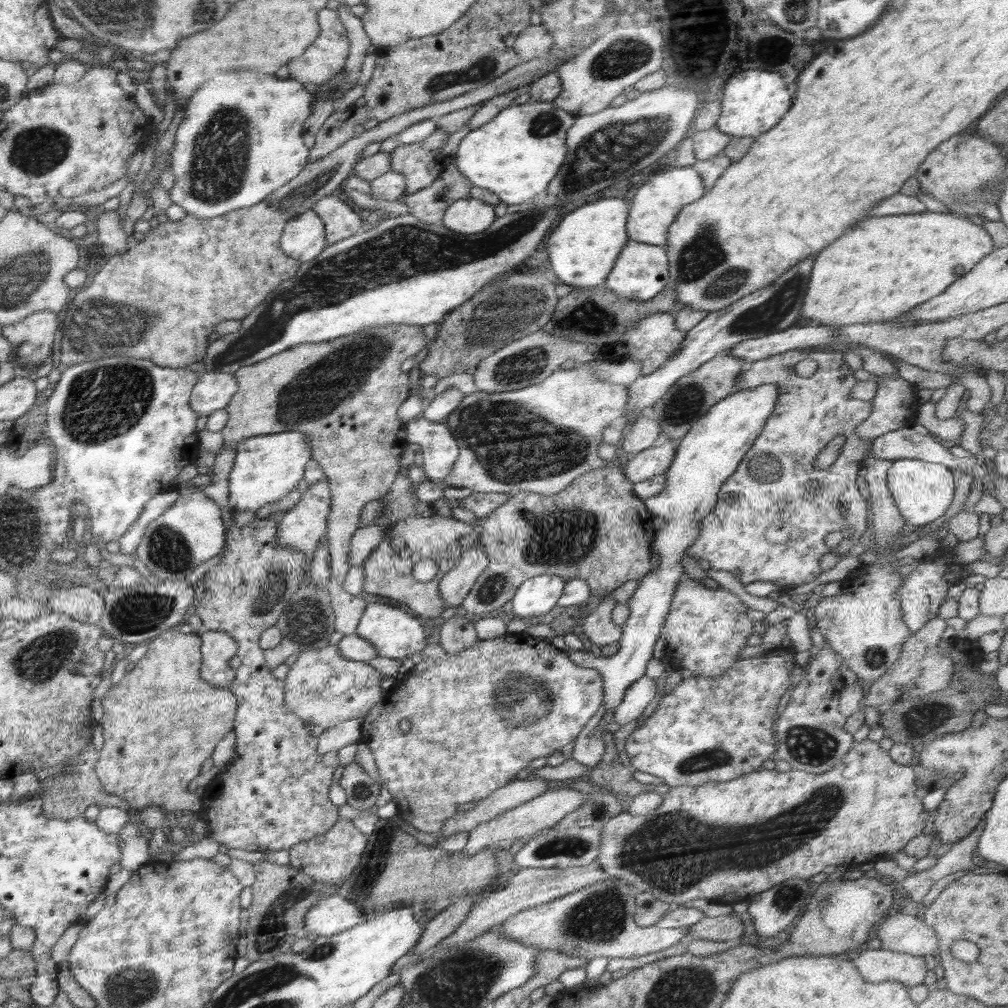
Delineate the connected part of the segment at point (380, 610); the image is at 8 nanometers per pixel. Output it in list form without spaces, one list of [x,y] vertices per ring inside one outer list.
[[[382,603],[368,605],[354,634],[374,645],[378,651],[378,657],[398,659],[402,662],[406,658],[420,656],[420,652],[427,644],[423,627],[418,618],[413,618],[410,614],[406,614],[394,606]]]

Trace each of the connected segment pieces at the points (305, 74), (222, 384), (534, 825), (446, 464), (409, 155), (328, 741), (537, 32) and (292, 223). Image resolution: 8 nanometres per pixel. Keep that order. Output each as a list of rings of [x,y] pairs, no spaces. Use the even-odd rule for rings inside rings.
[[[326,7],[318,16],[318,22],[321,25],[321,34],[315,39],[305,51],[305,54],[298,56],[298,60],[292,60],[288,64],[290,70],[290,78],[306,82],[324,84],[329,82],[331,78],[335,78],[344,66],[344,60],[348,56],[348,38],[346,38],[346,30],[344,30],[344,22],[338,18],[336,10]]]
[[[203,372],[192,390],[194,412],[208,417],[228,407],[239,386],[237,377],[228,372]]]
[[[570,786],[564,788],[554,788],[542,793],[540,796],[534,797],[528,802],[524,802],[495,816],[492,820],[487,820],[482,824],[474,827],[468,833],[468,840],[466,846],[463,848],[466,856],[472,856],[476,852],[480,852],[489,846],[497,846],[501,840],[508,840],[508,838],[515,838],[525,840],[537,833],[540,833],[546,828],[550,828],[558,824],[567,814],[576,810],[580,805],[587,801],[587,794],[583,794]]]
[[[420,418],[412,420],[406,428],[410,444],[421,446],[421,466],[428,480],[440,484],[450,474],[459,453],[458,443],[453,439],[448,425]]]
[[[435,128],[434,133],[420,143],[400,145],[392,151],[390,171],[404,175],[404,195],[410,195],[430,186],[440,177],[452,162],[452,156],[445,156],[444,146],[450,133]]]
[[[356,717],[337,724],[332,728],[324,729],[317,737],[317,753],[324,755],[330,752],[338,752],[346,746],[362,741],[363,717]]]
[[[531,24],[518,35],[514,43],[514,50],[519,58],[526,62],[549,52],[553,44],[553,36],[550,36],[543,24]]]
[[[311,209],[289,220],[281,236],[281,251],[305,263],[325,250],[326,239],[325,223]]]

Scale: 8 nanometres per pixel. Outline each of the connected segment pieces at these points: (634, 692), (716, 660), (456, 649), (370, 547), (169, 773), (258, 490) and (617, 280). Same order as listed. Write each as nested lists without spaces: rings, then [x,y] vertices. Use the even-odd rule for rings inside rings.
[[[647,675],[638,678],[638,682],[630,684],[630,688],[626,688],[624,692],[624,698],[613,712],[613,723],[616,727],[637,720],[656,696],[657,690],[655,680]]]
[[[692,579],[678,581],[670,605],[670,613],[666,614],[666,621],[660,631],[660,636],[668,640],[664,660],[668,663],[674,662],[674,670],[680,670],[694,677],[714,678],[724,674],[731,664],[739,660],[740,651],[748,646],[748,638],[754,634],[756,621],[748,619],[749,611],[750,607],[746,607],[738,596],[726,589],[712,590],[700,581]]]
[[[470,616],[452,617],[444,622],[441,626],[439,639],[440,647],[446,651],[446,655],[458,655],[479,642]]]
[[[390,523],[370,524],[360,527],[354,532],[352,546],[349,550],[349,563],[352,567],[363,566],[366,559],[373,553],[374,548],[379,545],[389,526]]]
[[[178,627],[171,628],[147,645],[146,654],[132,671],[102,697],[105,741],[95,769],[96,779],[101,781],[106,794],[128,802],[131,811],[139,812],[157,804],[169,812],[182,809],[198,812],[203,797],[188,792],[188,784],[198,776],[200,766],[212,756],[216,744],[234,728],[238,703],[230,690],[214,687],[200,678],[198,634],[184,634]]]
[[[300,431],[279,432],[275,435],[260,435],[241,440],[237,444],[236,462],[229,475],[229,512],[233,517],[238,512],[256,512],[265,504],[273,503],[296,488],[310,460],[310,443]]]
[[[629,240],[618,255],[603,289],[611,292],[615,298],[639,301],[653,299],[670,282],[668,263],[664,245],[656,246]]]

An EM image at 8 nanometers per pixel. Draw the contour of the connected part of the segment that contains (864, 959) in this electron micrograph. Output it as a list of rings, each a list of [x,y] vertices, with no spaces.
[[[863,948],[853,963],[866,982],[896,980],[908,988],[922,984],[928,972],[924,956],[913,956],[882,948]]]

